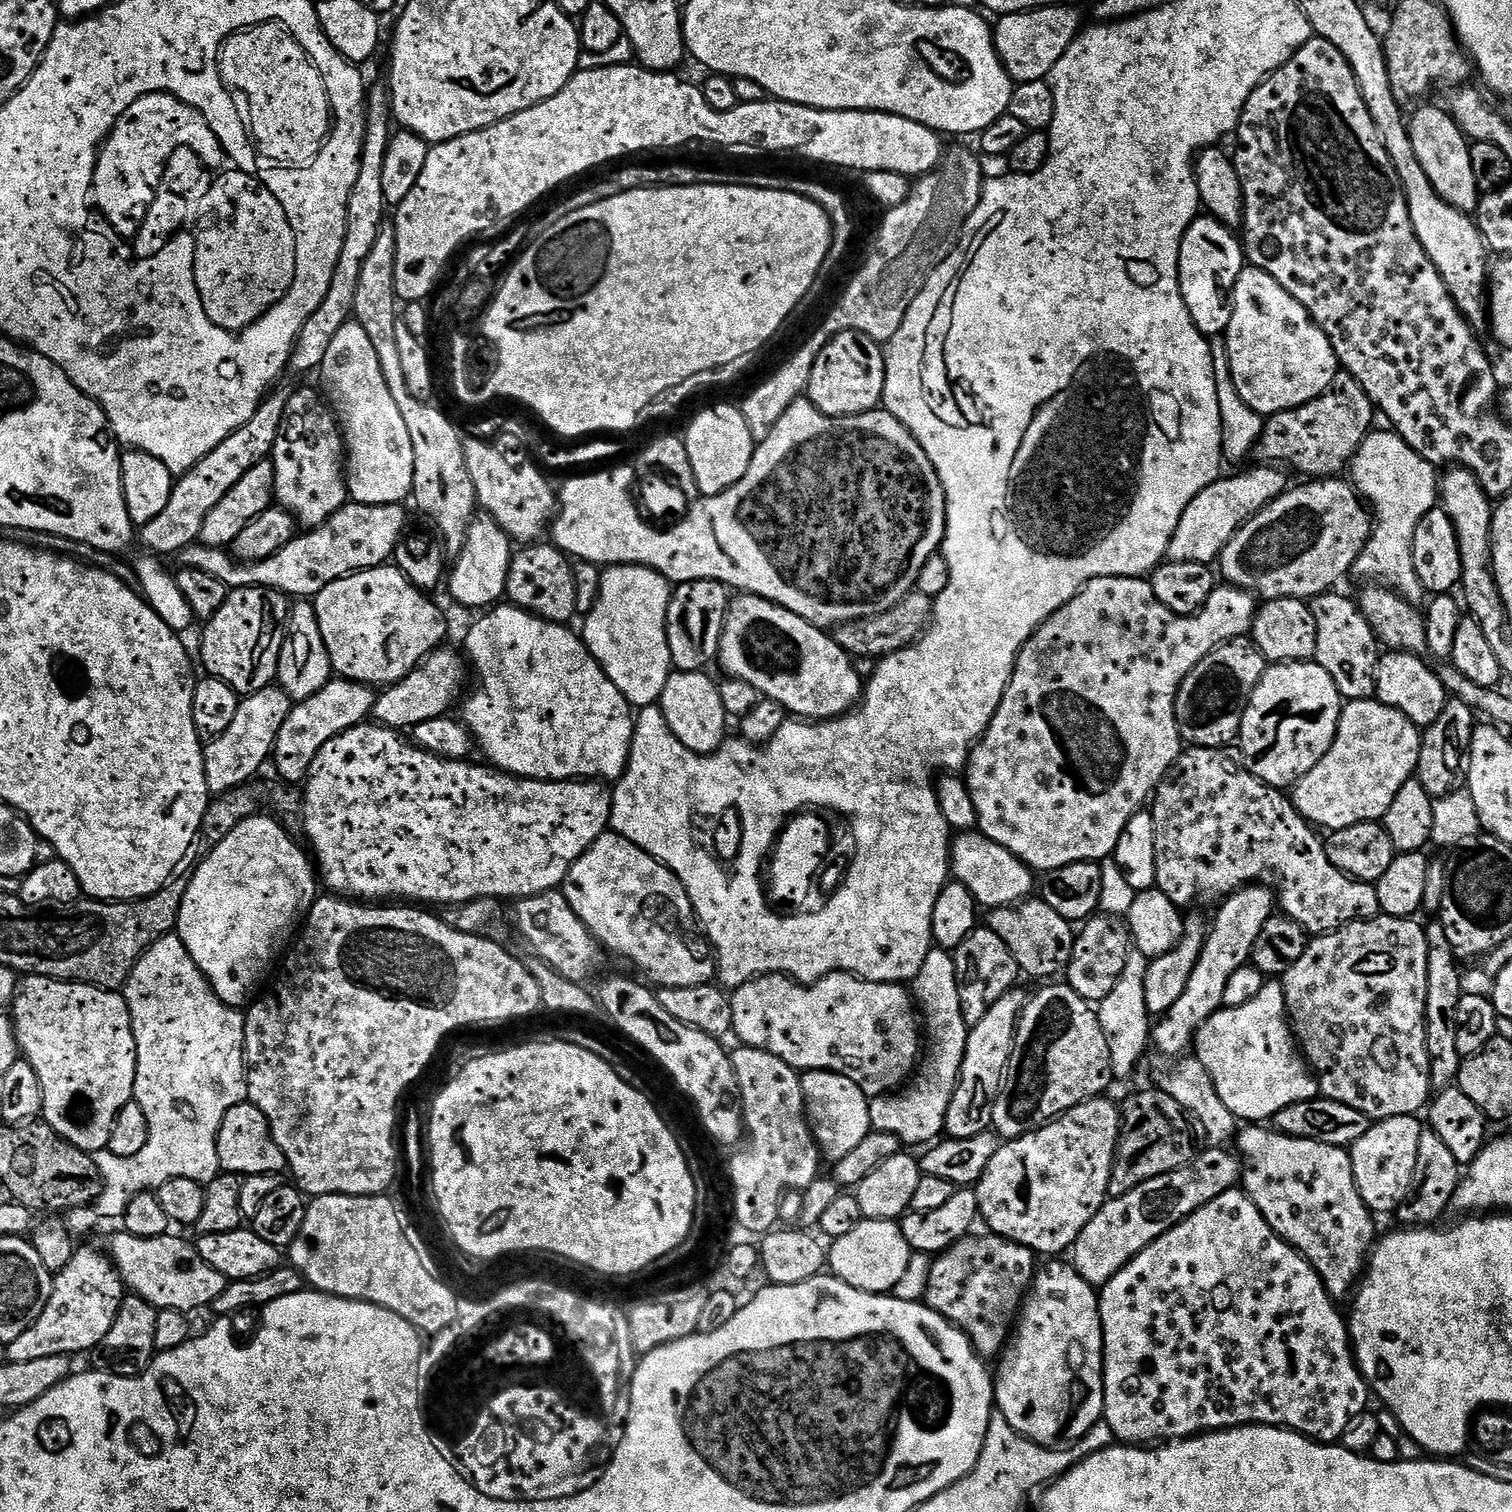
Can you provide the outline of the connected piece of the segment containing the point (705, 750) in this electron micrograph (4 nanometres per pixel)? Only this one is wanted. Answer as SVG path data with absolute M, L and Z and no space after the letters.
M673 671L666 682L666 690L662 690L658 705L660 713L666 718L670 730L674 734L674 738L678 738L678 742L682 742L682 746L703 756L708 756L711 752L719 750L720 745L726 739L724 731L730 724L730 717L722 706L720 685L715 679L712 681L708 675L707 671Z

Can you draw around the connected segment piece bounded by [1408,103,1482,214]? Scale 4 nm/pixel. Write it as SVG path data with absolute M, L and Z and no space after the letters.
M1421 103L1416 113L1411 113L1408 120L1410 142L1414 142L1414 154L1418 154L1418 162L1422 162L1422 170L1426 170L1426 178L1438 190L1438 194L1450 206L1469 214L1475 213L1480 203L1481 190L1474 182L1474 169L1470 166L1470 141L1456 124L1452 113L1443 107L1435 108L1432 104Z

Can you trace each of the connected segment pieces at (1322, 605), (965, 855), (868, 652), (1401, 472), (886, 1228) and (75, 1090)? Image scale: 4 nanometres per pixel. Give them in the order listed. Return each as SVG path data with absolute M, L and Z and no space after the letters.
M1333 590L1331 592L1323 592L1321 596L1313 596L1310 601L1310 607L1314 614L1314 626L1318 626L1318 646L1316 647L1316 655L1314 657L1315 663L1322 666L1322 670L1326 670L1326 674L1330 674L1330 678L1334 678L1334 686L1338 686L1341 697L1345 701L1350 700L1370 700L1376 695L1376 663L1379 662L1382 655L1381 645L1378 643L1374 630L1370 626L1370 622L1366 622L1366 618L1362 614L1359 603L1355 599L1352 600L1348 596L1343 596L1340 590Z
M979 830L962 832L952 838L951 875L955 883L966 886L981 909L1010 908L1027 900L1034 892L1034 873L1021 862L1006 846L998 846Z
M914 590L909 596L902 598L898 606L877 616L837 624L831 629L830 635L834 638L834 642L838 642L838 646L842 646L842 650L848 652L849 656L853 658L861 656L864 660L876 662L916 643L924 635L933 615L933 597Z
M1387 431L1369 432L1350 465L1350 483L1374 513L1372 533L1362 554L1358 554L1354 572L1361 576L1361 581L1382 584L1402 599L1419 605L1426 593L1414 570L1414 530L1418 530L1424 515L1437 507L1438 468L1426 462L1395 431Z
M863 1219L858 1226L854 1226L854 1230L850 1230L850 1234L842 1234L842 1238L831 1241L830 1247L826 1252L826 1264L830 1269L831 1275L858 1290L888 1294L891 1293L894 1286L898 1286L899 1280L902 1279L902 1274L906 1274L906 1266L910 1266L913 1255L912 1247L906 1242L906 1238L902 1234L897 1221Z
M24 976L17 983L10 1005L16 1046L23 1059L34 1066L42 1090L43 1123L78 1150L95 1154L105 1151L110 1130L122 1110L133 1103L136 1081L136 1043L128 1003L119 991L95 988L92 984L74 984L70 980L51 980L45 976Z

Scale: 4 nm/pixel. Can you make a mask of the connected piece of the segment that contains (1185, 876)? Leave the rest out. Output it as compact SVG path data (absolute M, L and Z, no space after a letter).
M1185 747L1181 751L1176 763L1173 764L1170 771L1162 778L1162 782L1157 786L1154 795L1150 800L1150 811L1154 818L1154 854L1156 855L1156 887L1170 902L1174 902L1176 907L1184 910L1187 904L1196 904L1199 900L1223 901L1225 898L1237 892L1239 888L1245 887L1253 882L1263 881L1264 875L1269 872L1276 876L1274 883L1274 892L1278 897L1278 908L1283 915L1290 917L1294 922L1298 922L1304 927L1305 932L1313 937L1324 935L1325 932L1336 932L1343 928L1345 924L1352 924L1356 920L1373 920L1375 916L1381 915L1378 894L1375 884L1368 884L1364 880L1356 880L1353 876L1348 876L1330 858L1324 849L1325 841L1319 840L1317 829L1309 825L1308 821L1296 813L1296 807L1291 799L1281 789L1271 788L1266 782L1262 782L1250 770L1246 770L1243 763L1235 755L1231 756L1228 748L1193 748Z

